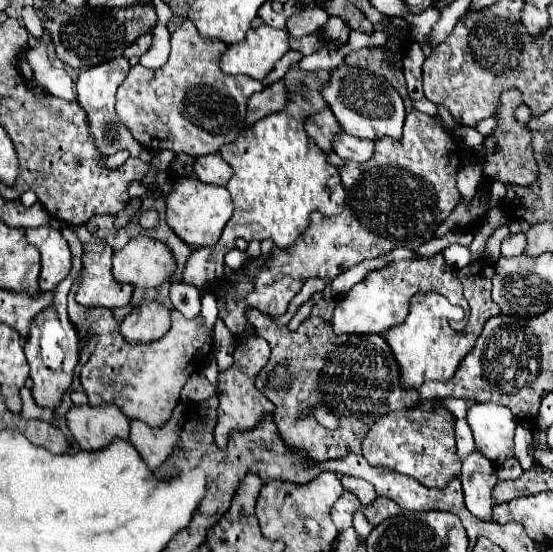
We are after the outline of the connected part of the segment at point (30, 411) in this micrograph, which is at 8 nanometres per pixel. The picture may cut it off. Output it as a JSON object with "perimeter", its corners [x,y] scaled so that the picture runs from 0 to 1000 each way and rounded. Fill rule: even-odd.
{"perimeter":[[[38,703],[38,721],[42,721],[38,754],[45,754],[45,757],[67,757],[67,761],[85,761],[85,764],[96,761],[96,743],[71,736],[63,728],[63,721],[60,721],[52,703]]]}

